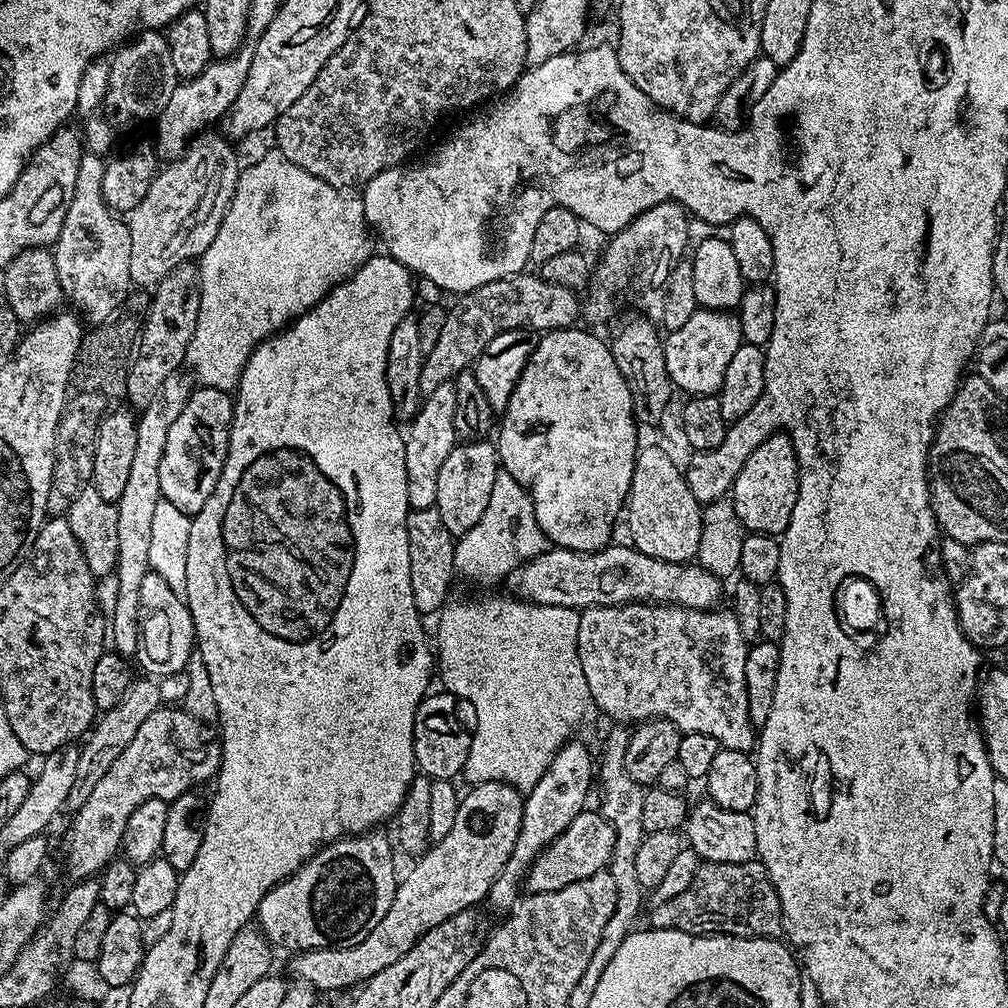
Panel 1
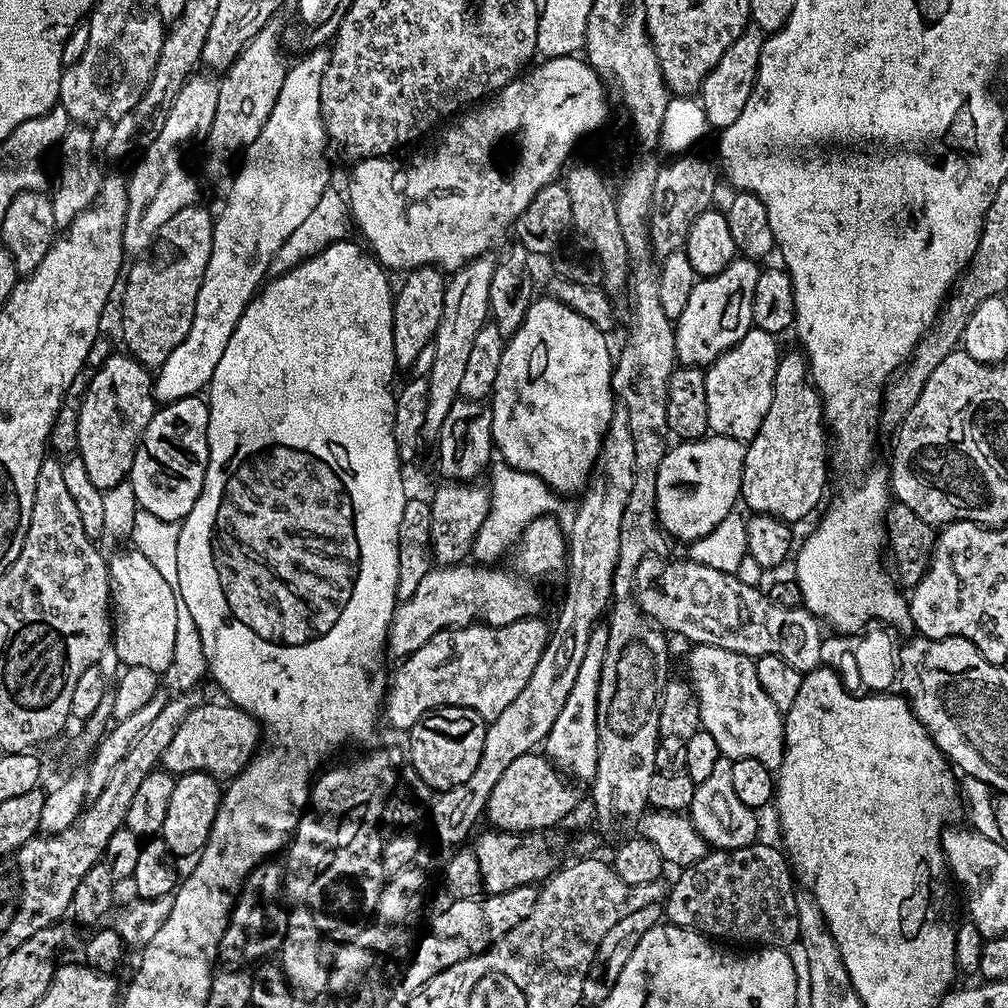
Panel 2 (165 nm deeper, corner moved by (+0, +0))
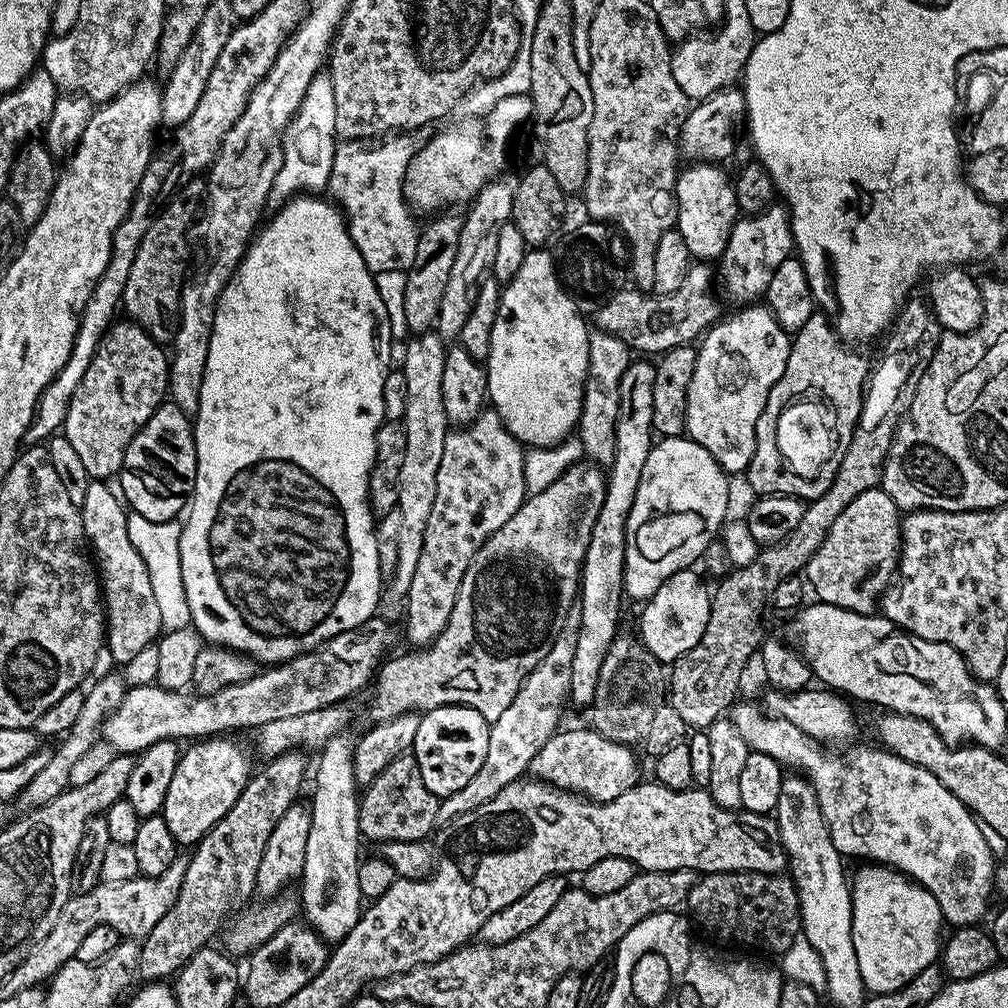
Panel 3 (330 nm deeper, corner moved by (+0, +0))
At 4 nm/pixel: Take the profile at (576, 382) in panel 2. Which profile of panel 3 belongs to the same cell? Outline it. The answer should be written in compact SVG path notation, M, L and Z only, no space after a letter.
M529 250L522 270L518 270L509 284L503 285L494 330L490 330L490 354L486 361L491 407L502 418L504 429L528 448L549 448L573 435L580 422L584 379L590 358L590 324L580 317L577 301L564 287L553 253L551 256L544 251L548 250Z

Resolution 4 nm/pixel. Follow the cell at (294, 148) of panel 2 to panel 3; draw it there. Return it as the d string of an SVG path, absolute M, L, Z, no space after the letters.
M321 72L310 82L306 96L297 112L285 128L282 146L282 164L269 192L269 205L283 206L289 200L311 192L325 189L333 168L336 153L337 123L335 121L335 97L333 80L327 72Z

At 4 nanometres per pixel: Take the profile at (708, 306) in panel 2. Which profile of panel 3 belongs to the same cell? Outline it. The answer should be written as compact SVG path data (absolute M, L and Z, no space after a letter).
M774 202L757 216L745 215L737 219L730 234L730 242L721 254L718 267L718 284L736 303L748 306L759 301L770 286L770 278L784 260L793 255L792 221L788 219L788 209L783 203Z

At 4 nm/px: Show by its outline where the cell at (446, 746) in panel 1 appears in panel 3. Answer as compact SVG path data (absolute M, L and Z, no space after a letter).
M447 704L420 716L418 734L414 734L410 752L416 757L422 782L426 782L430 794L437 798L454 794L454 790L462 790L462 786L478 774L482 758L486 758L489 727L489 721L484 720L478 710L461 704Z

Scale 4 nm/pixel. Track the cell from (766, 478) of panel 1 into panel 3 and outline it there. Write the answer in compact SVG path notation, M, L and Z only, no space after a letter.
M814 314L806 321L806 326L802 326L791 337L792 345L790 346L790 358L786 358L786 370L782 370L782 378L778 378L778 382L774 382L774 386L770 390L770 394L766 398L766 406L762 410L762 414L758 418L758 426L756 427L756 445L754 446L754 458L750 462L746 473L746 479L750 487L760 496L795 496L796 499L805 502L817 500L822 494L826 494L826 490L830 486L830 482L834 482L834 474L840 465L840 456L846 454L846 446L850 446L850 438L856 429L856 423L860 417L860 411L864 405L864 394L866 391L866 381L870 376L870 363L860 352L855 352L855 347L849 346L845 341L841 340L840 335L832 327L827 316L823 314Z

